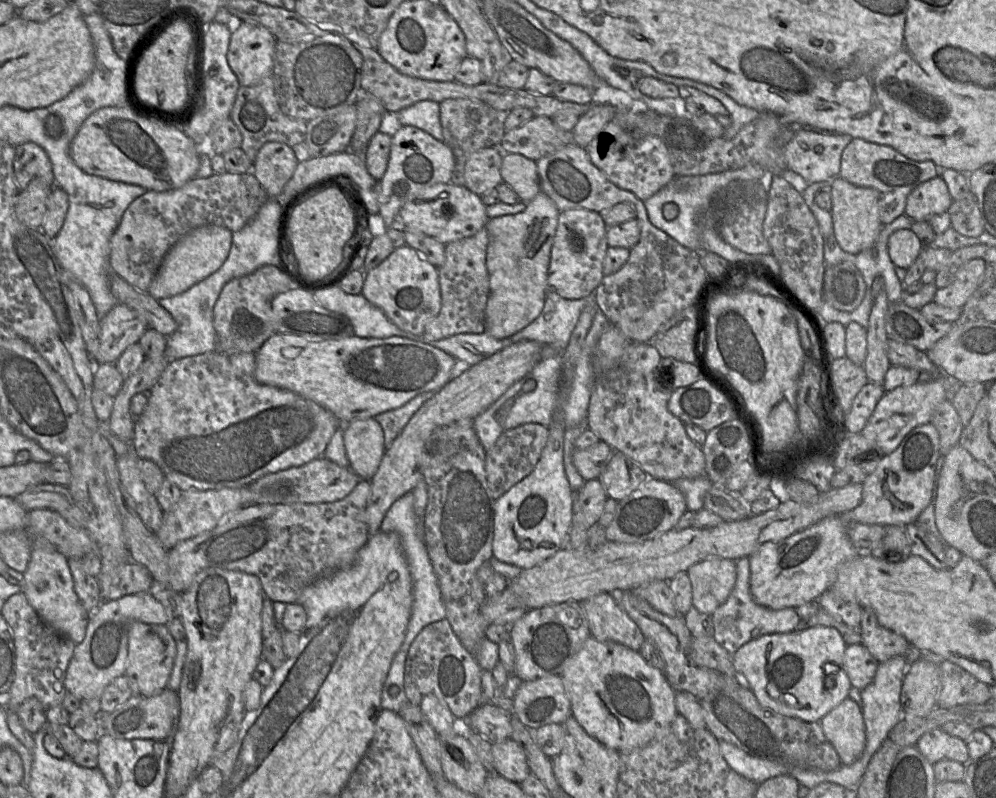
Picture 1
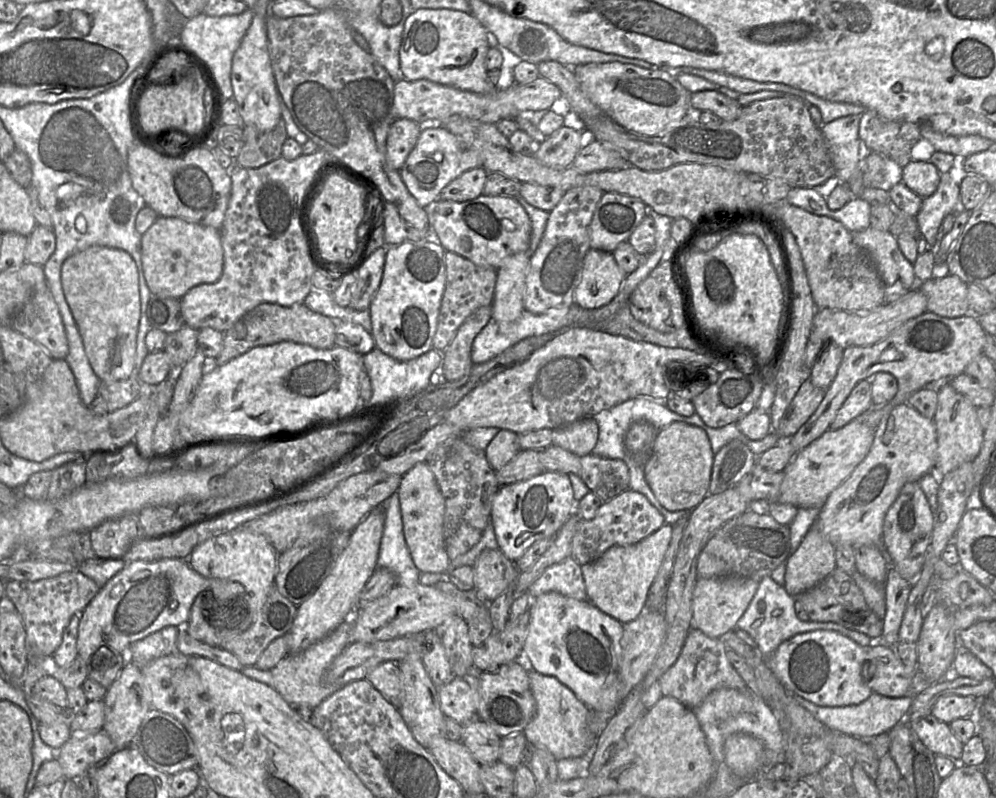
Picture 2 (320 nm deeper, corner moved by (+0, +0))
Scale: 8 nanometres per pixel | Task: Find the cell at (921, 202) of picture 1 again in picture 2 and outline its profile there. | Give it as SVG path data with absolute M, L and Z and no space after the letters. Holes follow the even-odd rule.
M911 161L903 168L902 182L921 198L931 196L940 180L941 173L930 161Z

